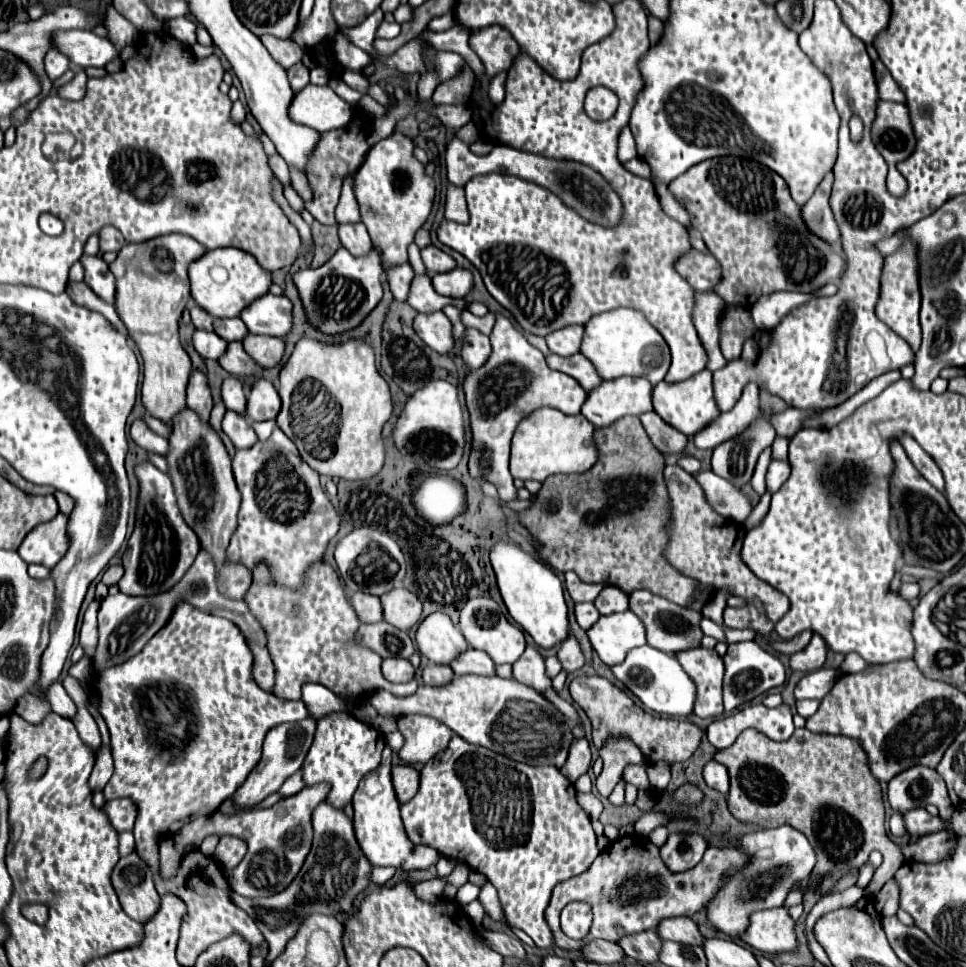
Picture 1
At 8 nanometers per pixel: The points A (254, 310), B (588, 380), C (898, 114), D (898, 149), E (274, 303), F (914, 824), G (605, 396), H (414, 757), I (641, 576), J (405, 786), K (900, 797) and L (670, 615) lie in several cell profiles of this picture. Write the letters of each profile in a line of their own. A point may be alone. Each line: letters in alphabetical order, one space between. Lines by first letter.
A E
B
C D
F
G
H
I
J
K
L

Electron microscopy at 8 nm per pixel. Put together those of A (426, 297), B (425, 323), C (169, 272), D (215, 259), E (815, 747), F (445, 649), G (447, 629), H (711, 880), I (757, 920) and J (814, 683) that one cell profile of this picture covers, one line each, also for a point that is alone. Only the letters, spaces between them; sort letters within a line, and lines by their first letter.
A
B
C
D
E
F G
H
I
J

